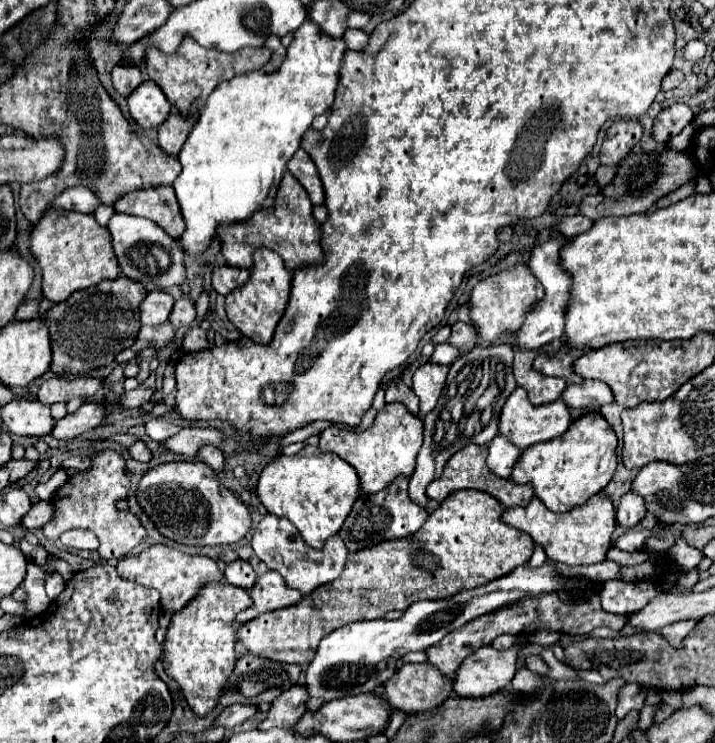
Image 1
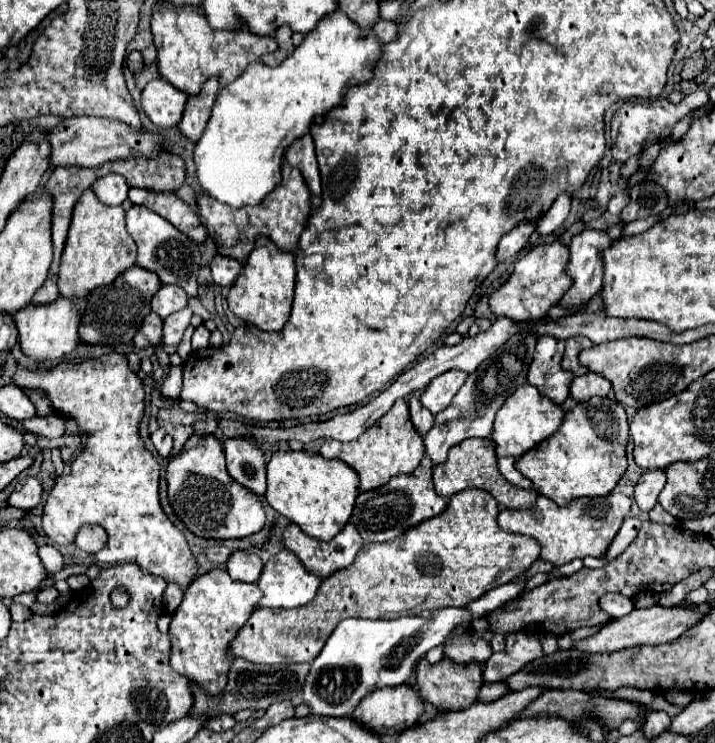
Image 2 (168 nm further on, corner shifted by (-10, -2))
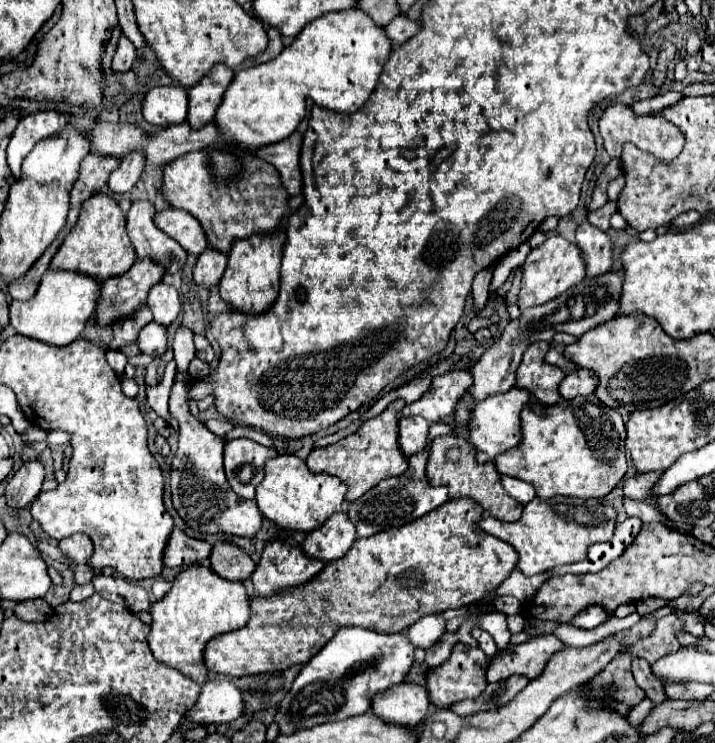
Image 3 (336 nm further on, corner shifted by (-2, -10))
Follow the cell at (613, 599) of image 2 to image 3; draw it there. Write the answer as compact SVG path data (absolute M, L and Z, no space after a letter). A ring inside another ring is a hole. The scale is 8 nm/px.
M591 604L591 606L587 606L579 616L575 616L573 626L589 630L589 628L597 628L597 626L599 626L601 622L605 622L607 618L609 618L609 612L607 612L601 604Z

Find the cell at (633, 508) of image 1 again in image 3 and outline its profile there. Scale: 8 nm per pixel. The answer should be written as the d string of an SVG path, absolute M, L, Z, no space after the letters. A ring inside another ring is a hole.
M647 472L647 474L635 474L623 484L623 492L631 500L649 500L653 496L653 488L659 480L661 472Z

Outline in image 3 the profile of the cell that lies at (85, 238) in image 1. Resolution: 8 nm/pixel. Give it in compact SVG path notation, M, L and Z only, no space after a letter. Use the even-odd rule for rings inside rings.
M93 194L89 200L83 202L75 228L65 236L61 248L53 256L51 270L73 270L73 272L79 272L79 274L85 274L85 276L91 276L91 278L97 278L103 282L111 276L119 276L125 270L129 270L129 266L133 262L135 262L135 250L131 250L131 242L129 242L127 230L125 230L125 214L119 210L117 200L107 194Z

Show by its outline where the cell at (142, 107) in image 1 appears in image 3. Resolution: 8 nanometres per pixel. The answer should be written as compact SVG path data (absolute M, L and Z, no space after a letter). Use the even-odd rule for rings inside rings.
M155 86L143 98L143 118L153 126L173 126L187 118L187 90L183 86Z

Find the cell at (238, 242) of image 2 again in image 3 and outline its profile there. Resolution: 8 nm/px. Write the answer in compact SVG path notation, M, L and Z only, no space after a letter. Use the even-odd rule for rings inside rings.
M191 152L163 166L163 196L173 208L183 208L199 220L211 248L227 254L233 240L253 234L275 234L289 212L289 194L279 172L253 152L239 152L245 166L245 180L219 186L209 172L207 152Z

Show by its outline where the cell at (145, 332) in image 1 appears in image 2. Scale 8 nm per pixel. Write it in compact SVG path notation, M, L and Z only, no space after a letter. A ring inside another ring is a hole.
M155 312L147 314L147 318L139 326L139 330L135 332L135 338L133 338L135 346L137 348L157 346L161 342L161 326L163 326L163 320Z

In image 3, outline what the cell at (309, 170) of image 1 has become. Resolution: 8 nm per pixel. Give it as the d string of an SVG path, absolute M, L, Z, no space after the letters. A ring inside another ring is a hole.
M295 132L277 144L255 150L255 154L259 158L263 158L265 162L271 162L279 170L283 186L287 188L287 192L291 196L297 196L303 192L301 144L303 144L303 136L299 132Z

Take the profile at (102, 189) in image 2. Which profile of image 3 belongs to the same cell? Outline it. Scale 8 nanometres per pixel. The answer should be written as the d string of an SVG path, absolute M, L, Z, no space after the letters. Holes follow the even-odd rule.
M129 154L125 160L121 160L121 166L115 172L111 172L111 176L107 180L109 192L111 194L127 194L141 178L143 168L145 168L143 154Z

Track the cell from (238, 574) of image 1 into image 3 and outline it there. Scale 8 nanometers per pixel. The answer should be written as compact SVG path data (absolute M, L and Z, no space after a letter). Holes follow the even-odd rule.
M217 542L213 546L209 562L213 572L229 582L243 582L251 578L255 570L255 562L249 558L249 554L243 548L225 542Z

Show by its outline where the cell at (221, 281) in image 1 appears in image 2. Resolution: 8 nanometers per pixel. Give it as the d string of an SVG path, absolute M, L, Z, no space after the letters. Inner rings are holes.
M217 254L211 264L211 276L213 280L219 284L219 286L231 286L235 282L235 278L241 274L243 270L243 264L239 260L233 260L233 258L227 258L227 256L221 256Z

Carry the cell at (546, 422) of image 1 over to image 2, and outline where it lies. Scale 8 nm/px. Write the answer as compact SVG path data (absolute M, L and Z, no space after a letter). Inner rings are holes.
M531 384L519 386L519 390L515 390L515 394L511 394L503 402L501 410L497 410L491 434L491 440L495 442L495 454L499 458L501 456L519 458L523 452L537 446L537 442L543 442L549 434L553 434L561 426L561 420L563 420L563 410L557 404L553 404L549 398L543 398L539 390L535 390L535 386Z

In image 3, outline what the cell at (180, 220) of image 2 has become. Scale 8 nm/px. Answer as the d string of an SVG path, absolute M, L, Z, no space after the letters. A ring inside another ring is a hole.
M165 208L165 210L157 210L153 218L155 218L155 224L165 234L175 238L189 254L199 256L207 248L207 238L203 234L203 228L185 210Z

